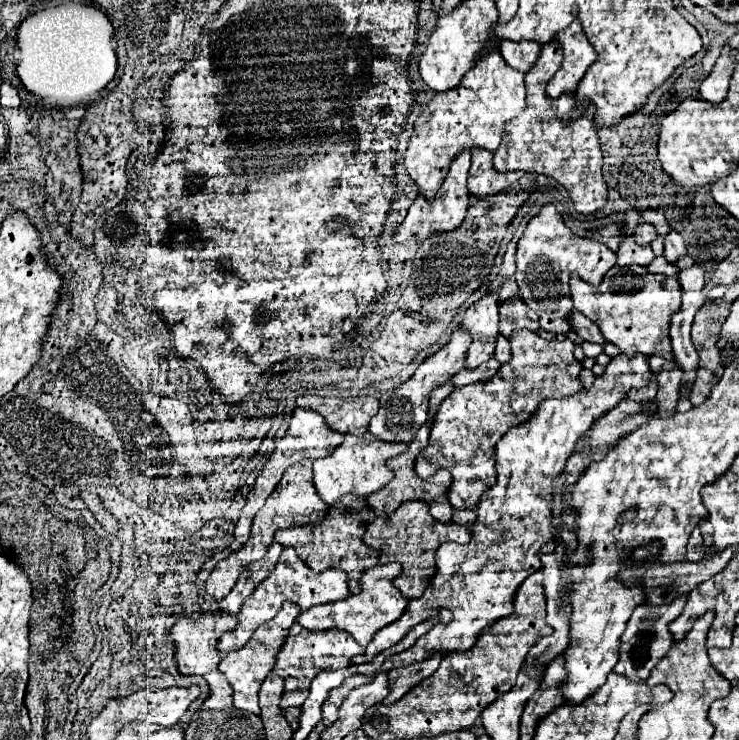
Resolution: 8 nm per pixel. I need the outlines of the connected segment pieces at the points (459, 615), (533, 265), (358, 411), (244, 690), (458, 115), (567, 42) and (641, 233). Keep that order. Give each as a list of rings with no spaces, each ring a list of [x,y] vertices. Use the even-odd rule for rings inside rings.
[[[637,353],[635,357],[629,358],[626,354],[619,354],[610,359],[610,363],[606,365],[602,375],[596,375],[594,383],[590,389],[582,389],[580,393],[562,397],[558,401],[542,401],[540,409],[528,419],[524,421],[524,425],[514,425],[512,429],[508,429],[508,433],[498,441],[496,445],[496,483],[492,485],[492,489],[486,489],[478,501],[478,517],[472,525],[472,539],[464,545],[460,543],[444,543],[436,549],[436,573],[432,577],[432,581],[428,583],[426,591],[422,593],[422,597],[412,599],[408,603],[408,609],[404,613],[404,617],[400,617],[400,621],[394,621],[392,625],[386,625],[384,629],[380,629],[380,633],[376,633],[376,637],[368,643],[366,653],[358,655],[351,659],[350,664],[361,664],[362,661],[370,661],[376,653],[382,653],[384,649],[392,647],[394,643],[398,643],[416,623],[426,621],[430,617],[438,615],[440,607],[450,609],[452,619],[448,623],[436,623],[430,633],[426,633],[424,637],[418,639],[418,643],[408,649],[406,653],[402,653],[400,661],[394,665],[404,665],[404,663],[414,663],[414,661],[422,661],[426,659],[430,653],[434,651],[442,651],[442,653],[450,653],[450,651],[466,651],[474,645],[476,635],[492,625],[496,619],[506,617],[512,613],[512,599],[514,593],[518,589],[518,585],[532,573],[536,573],[540,569],[540,557],[554,551],[556,543],[558,543],[558,529],[552,527],[554,515],[550,509],[550,501],[544,501],[546,497],[552,495],[552,487],[548,485],[550,479],[564,469],[566,459],[570,457],[570,453],[574,451],[576,441],[580,439],[580,435],[592,425],[592,421],[596,417],[600,417],[602,413],[610,411],[612,407],[618,405],[618,401],[622,401],[626,397],[626,393],[632,387],[642,387],[650,381],[656,379],[656,373],[650,371],[648,358],[641,353]]]
[[[552,203],[542,205],[538,215],[530,217],[522,237],[518,239],[518,253],[516,253],[516,281],[520,287],[520,297],[530,305],[530,307],[538,307],[540,315],[544,319],[540,319],[540,327],[544,331],[552,331],[552,333],[568,333],[572,327],[568,323],[568,315],[572,311],[572,299],[568,293],[568,279],[574,273],[574,269],[586,269],[586,281],[590,281],[590,285],[600,285],[604,273],[616,265],[616,253],[610,251],[602,241],[598,239],[590,239],[590,237],[578,237],[574,235],[562,221],[560,213],[556,211],[556,207]]]
[[[322,397],[312,405],[328,423],[330,429],[338,433],[364,435],[372,415],[376,415],[380,403],[374,397],[356,397],[356,401],[336,401],[336,397]]]
[[[286,601],[286,603],[282,605],[280,613],[278,613],[272,621],[266,621],[264,625],[260,625],[260,627],[256,629],[256,633],[252,635],[252,639],[250,639],[242,649],[228,651],[228,653],[222,655],[220,671],[226,675],[226,679],[228,679],[230,685],[232,685],[232,691],[234,691],[234,707],[244,709],[244,711],[250,711],[250,713],[254,713],[254,715],[260,713],[258,689],[260,689],[264,677],[272,671],[276,653],[278,653],[280,645],[284,643],[284,639],[286,639],[286,635],[288,635],[288,629],[294,625],[298,613],[300,613],[300,607]]]
[[[496,49],[496,53],[488,53],[488,57],[480,57],[480,61],[476,61],[476,65],[462,77],[456,89],[436,93],[416,119],[414,133],[404,155],[404,167],[416,181],[422,195],[436,195],[448,173],[450,161],[462,149],[484,147],[496,151],[502,141],[506,121],[518,117],[526,109],[524,73],[512,69],[498,51],[500,49]]]
[[[572,21],[568,29],[556,35],[556,41],[564,49],[564,59],[556,75],[548,81],[546,93],[550,97],[558,97],[564,91],[574,91],[586,69],[596,61],[596,49],[592,49],[588,37],[584,37],[584,29],[580,21]]]
[[[640,223],[640,225],[636,225],[636,229],[634,229],[634,235],[632,235],[640,245],[650,245],[650,241],[656,237],[656,229],[654,229],[654,225],[650,225],[650,223]]]

